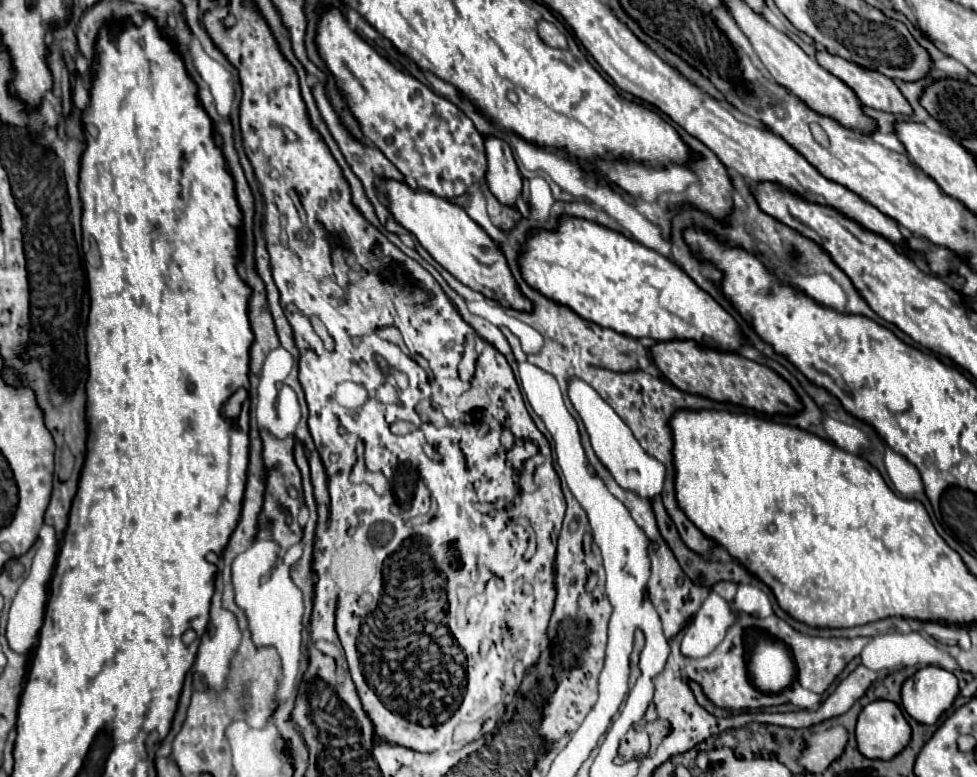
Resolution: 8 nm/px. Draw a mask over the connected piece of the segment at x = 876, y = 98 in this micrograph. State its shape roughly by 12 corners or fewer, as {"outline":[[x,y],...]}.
{"outline":[[816,45],[816,61],[862,105],[912,113],[890,77]]}

